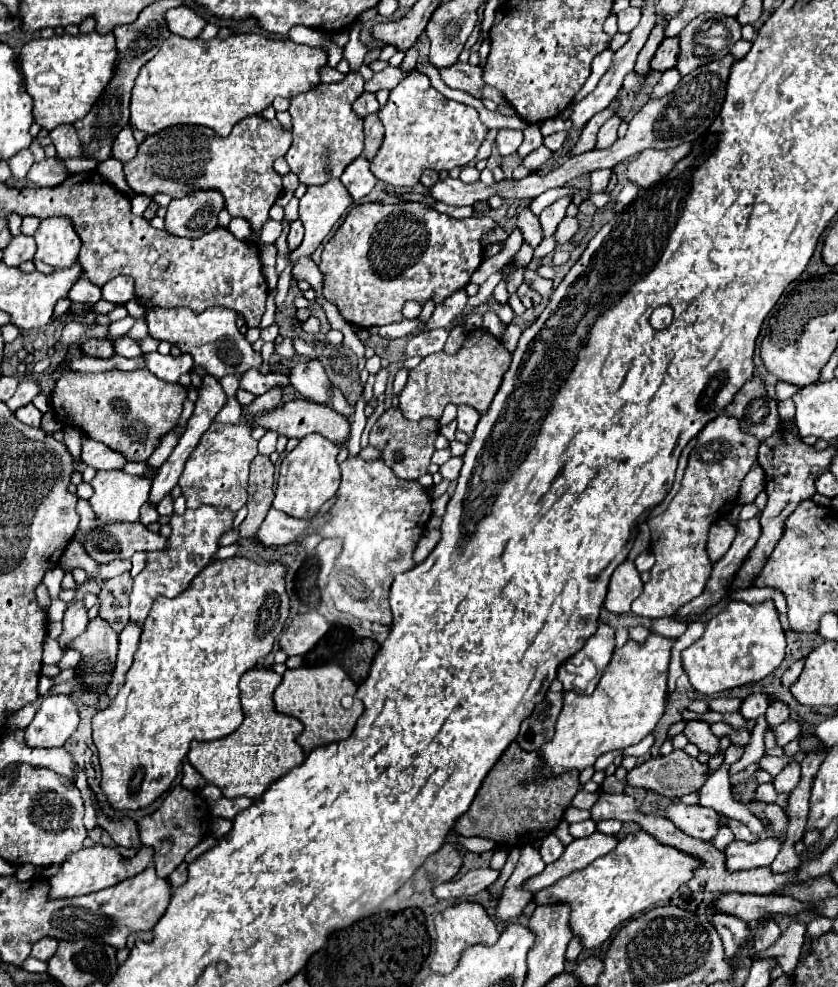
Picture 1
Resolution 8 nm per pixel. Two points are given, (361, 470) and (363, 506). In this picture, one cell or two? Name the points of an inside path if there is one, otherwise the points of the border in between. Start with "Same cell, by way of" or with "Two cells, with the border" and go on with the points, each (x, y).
Same cell, by way of (361, 488)

